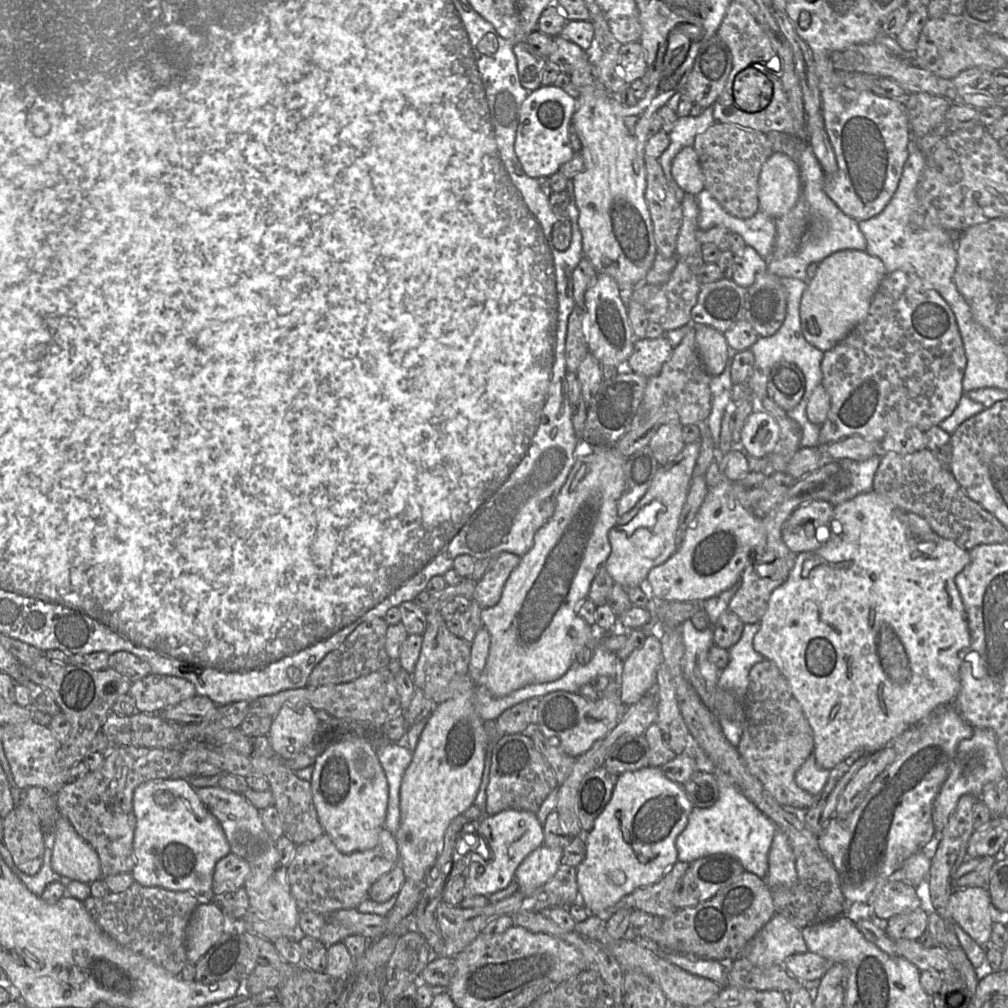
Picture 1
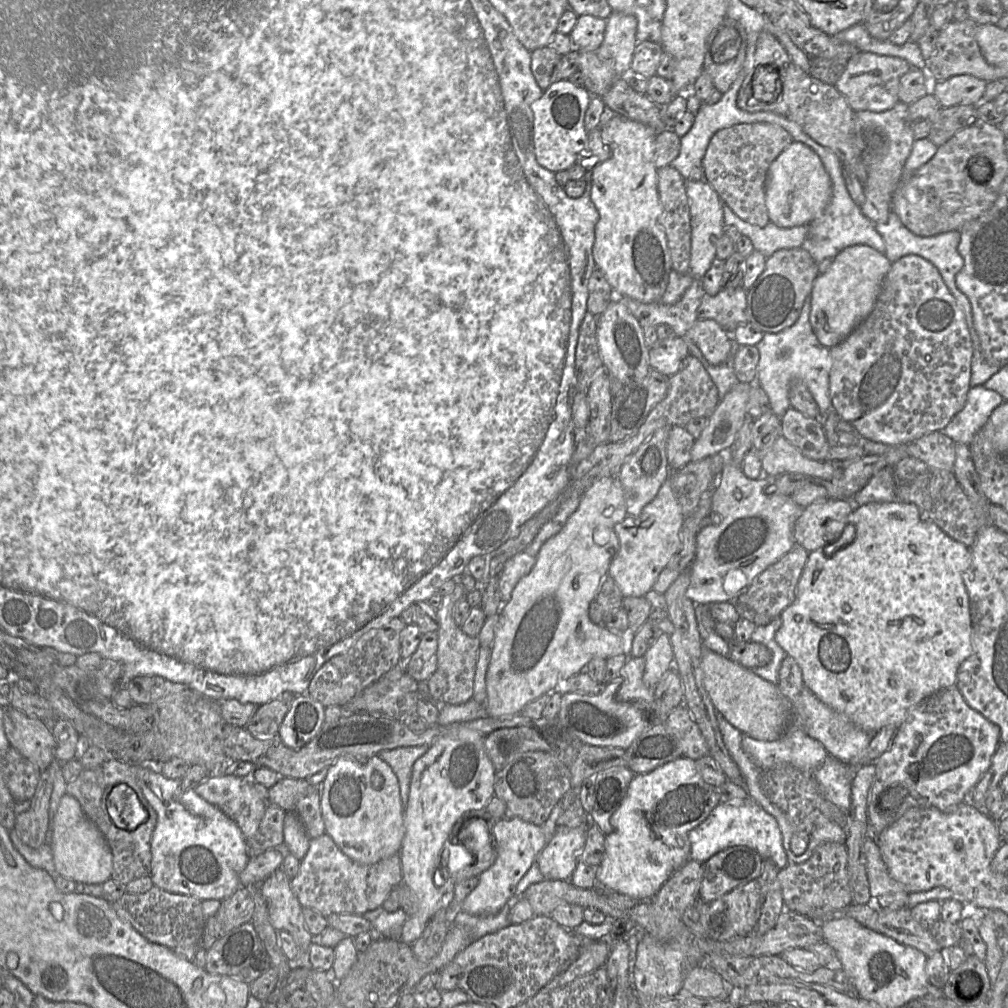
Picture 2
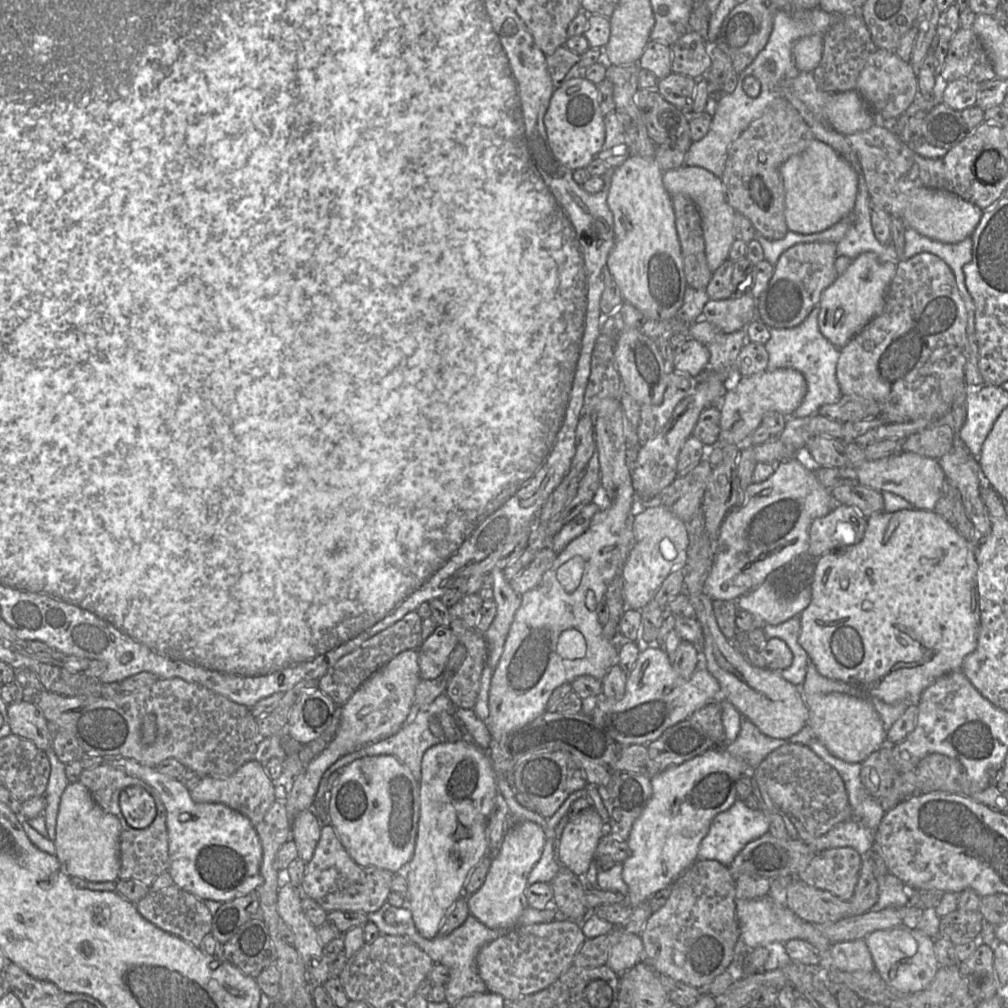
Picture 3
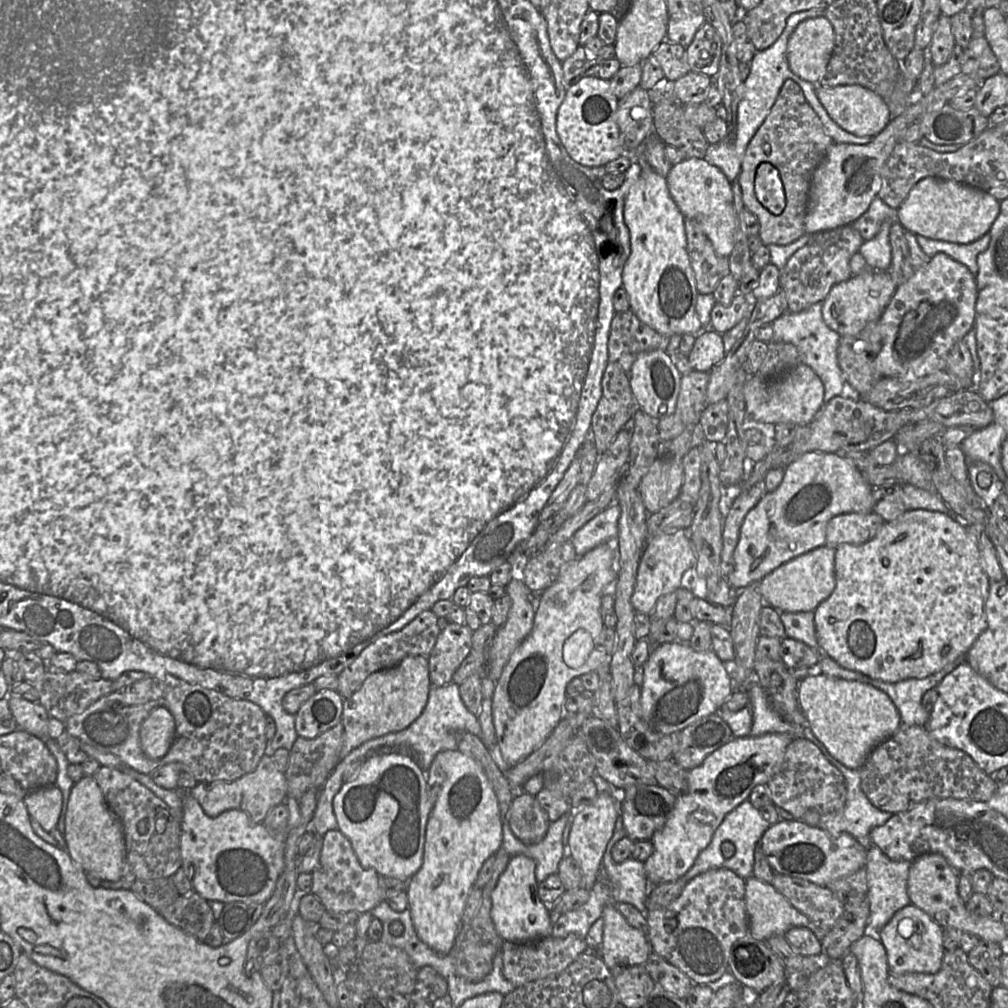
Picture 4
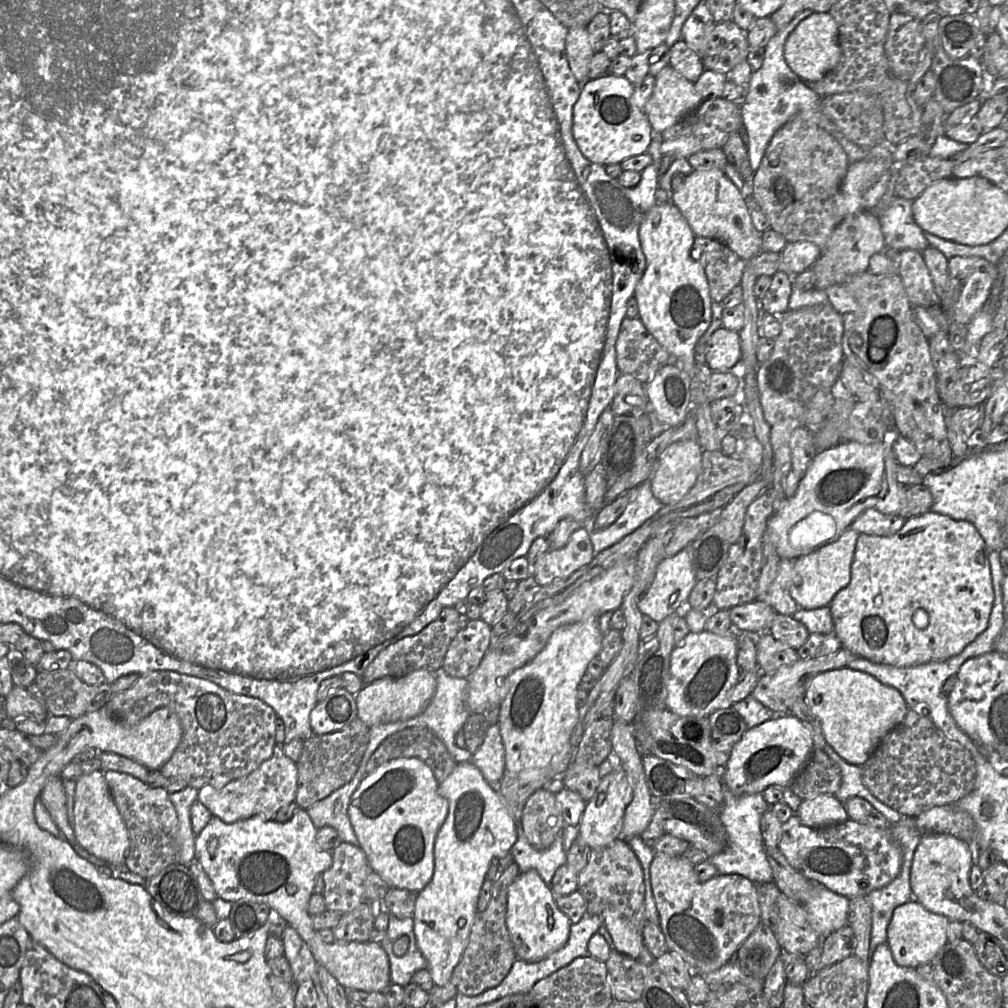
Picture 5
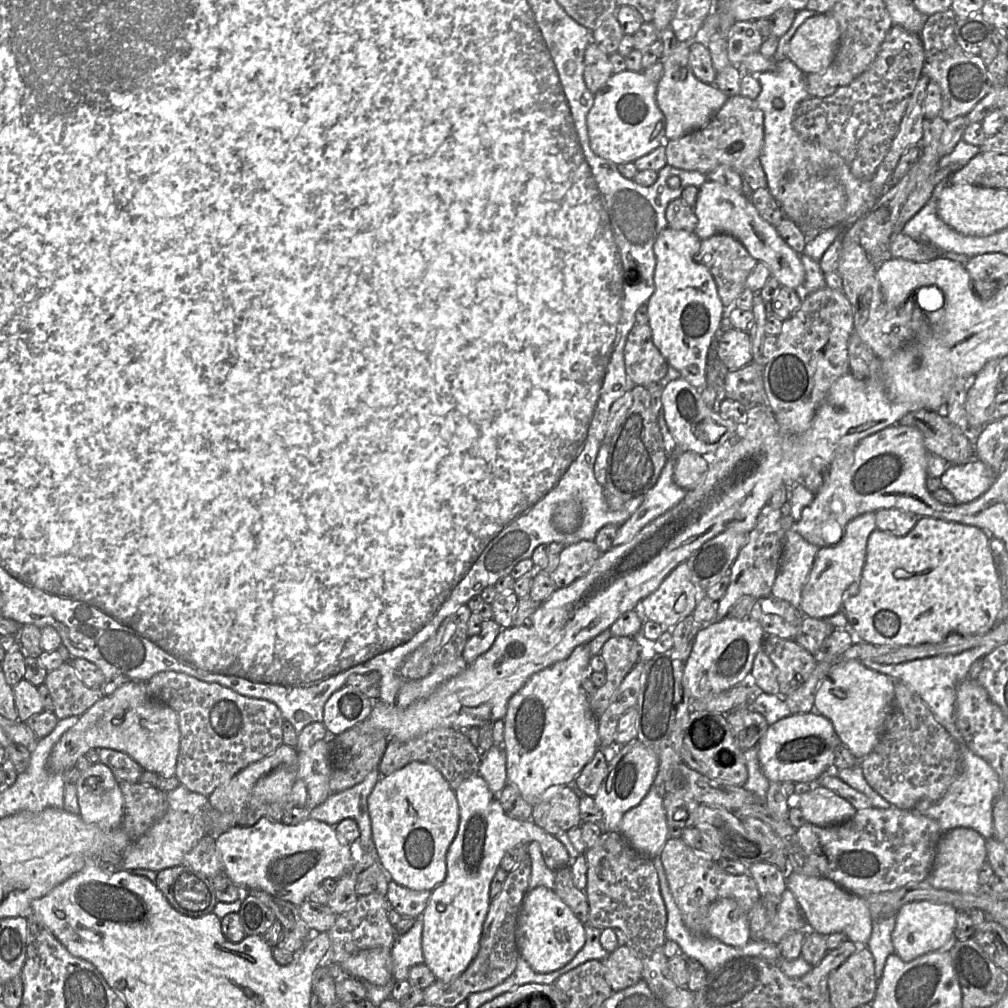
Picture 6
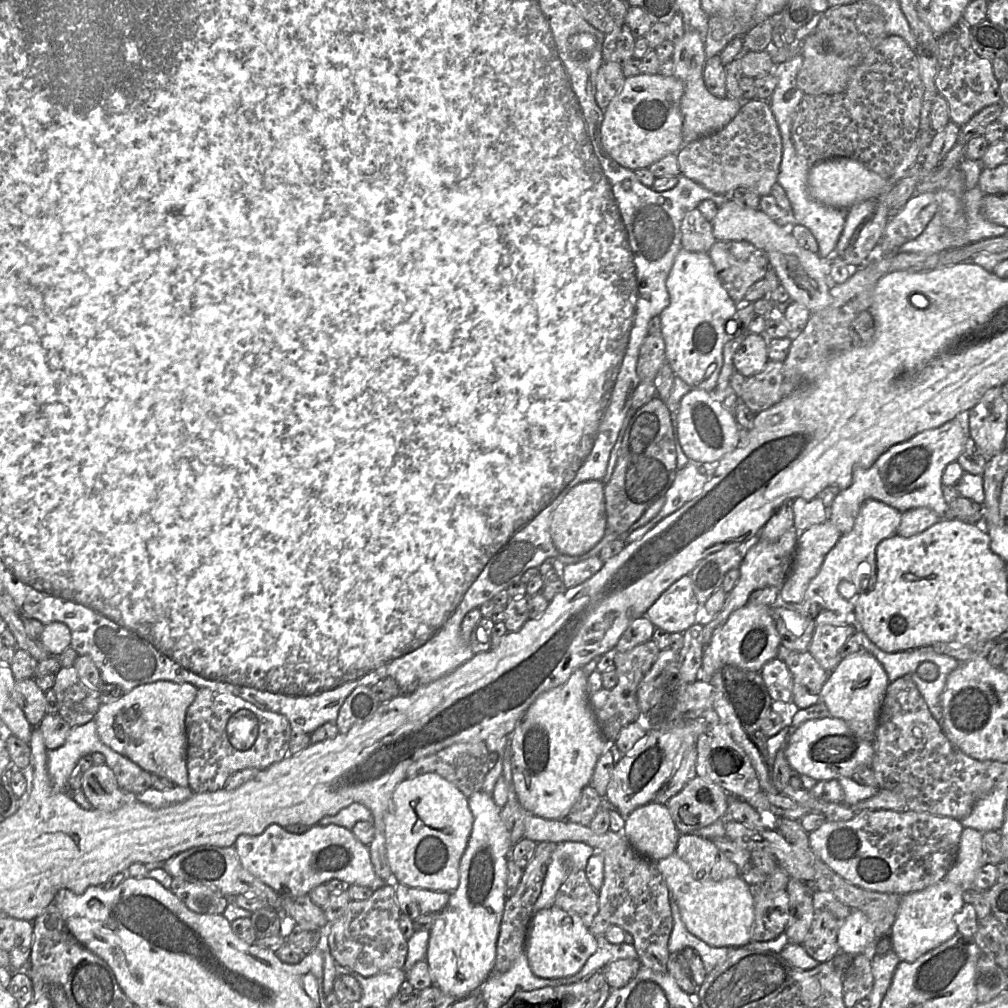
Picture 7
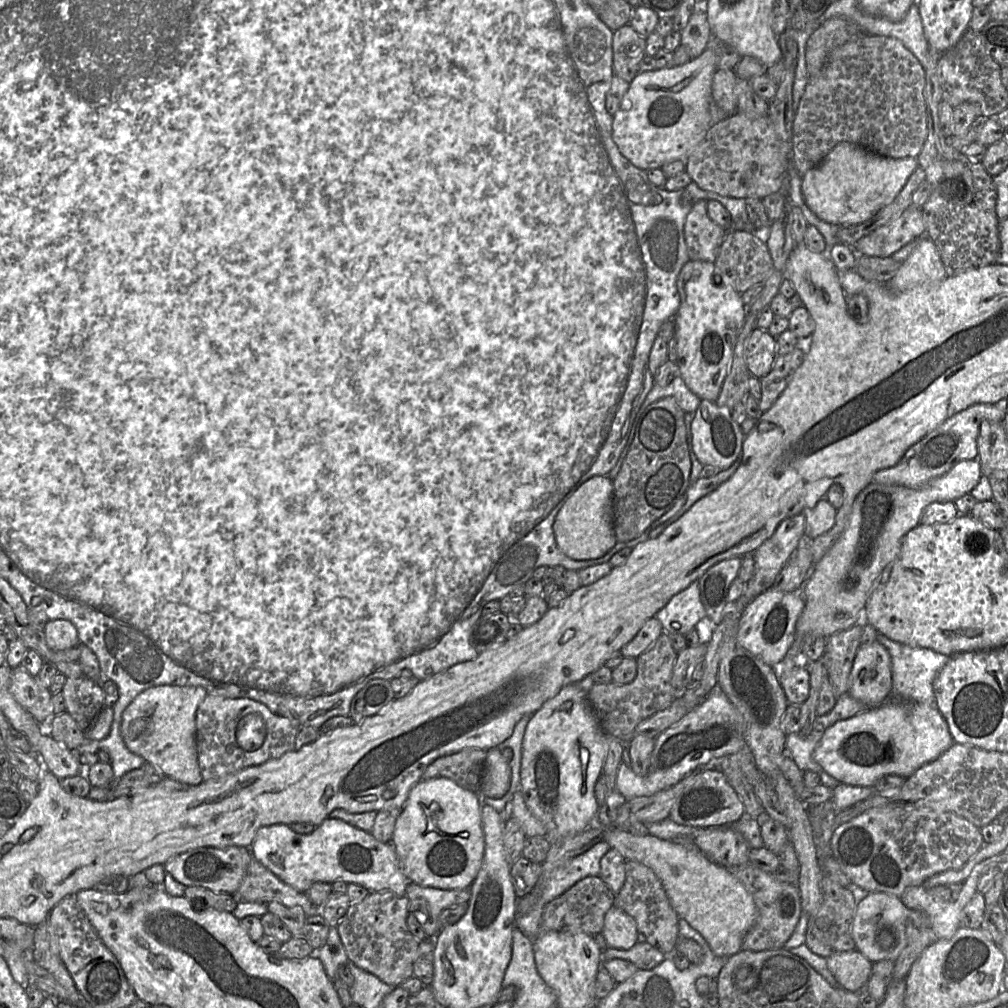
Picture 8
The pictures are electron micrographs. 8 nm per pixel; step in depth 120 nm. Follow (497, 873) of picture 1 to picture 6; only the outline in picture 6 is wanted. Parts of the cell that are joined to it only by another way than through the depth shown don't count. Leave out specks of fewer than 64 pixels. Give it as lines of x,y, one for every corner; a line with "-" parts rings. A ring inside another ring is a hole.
538,886
527,891
518,915
516,943
520,956
535,972
549,973
564,967
585,941
584,924
553,890

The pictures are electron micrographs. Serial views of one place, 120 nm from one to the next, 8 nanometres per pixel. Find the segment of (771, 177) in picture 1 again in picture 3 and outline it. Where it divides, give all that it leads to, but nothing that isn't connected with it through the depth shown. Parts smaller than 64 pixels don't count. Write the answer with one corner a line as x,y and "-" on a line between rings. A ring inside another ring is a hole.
812,140
799,154
780,167
785,190
785,220
790,231
799,234
822,232
849,215
858,193
858,174
831,146

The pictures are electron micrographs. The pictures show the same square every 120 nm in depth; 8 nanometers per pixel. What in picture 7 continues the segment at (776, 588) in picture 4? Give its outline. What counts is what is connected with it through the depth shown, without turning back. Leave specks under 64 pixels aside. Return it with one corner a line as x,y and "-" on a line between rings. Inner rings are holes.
869,499
865,501
856,517
851,531
842,535
836,545
826,554
817,575
810,581
802,601
803,609
815,620
816,624
844,625
853,624
852,617
857,599
871,592
877,580
876,548
884,539
897,534
902,512
884,502

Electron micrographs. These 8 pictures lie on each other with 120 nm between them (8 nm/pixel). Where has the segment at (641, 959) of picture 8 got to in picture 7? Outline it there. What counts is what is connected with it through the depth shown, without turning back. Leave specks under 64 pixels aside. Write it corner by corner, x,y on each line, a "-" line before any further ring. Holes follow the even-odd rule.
604,936
596,938
597,949
589,957
584,966
576,973
575,983
596,971
601,971
607,964
620,959
638,959
638,954
633,945
626,943
611,944

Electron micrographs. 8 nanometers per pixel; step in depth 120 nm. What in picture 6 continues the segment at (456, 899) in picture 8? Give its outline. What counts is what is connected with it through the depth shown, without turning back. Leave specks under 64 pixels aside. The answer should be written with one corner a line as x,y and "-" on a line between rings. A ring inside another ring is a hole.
390,881
386,898
391,909
402,917
417,918
427,906
431,891
415,891

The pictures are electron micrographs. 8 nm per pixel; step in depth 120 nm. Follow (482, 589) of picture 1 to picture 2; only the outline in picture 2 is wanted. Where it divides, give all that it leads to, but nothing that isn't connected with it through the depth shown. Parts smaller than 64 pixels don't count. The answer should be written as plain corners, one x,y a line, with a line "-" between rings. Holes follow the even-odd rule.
519,552
506,561
499,573
499,593
502,604
510,600
517,583
533,569
536,555

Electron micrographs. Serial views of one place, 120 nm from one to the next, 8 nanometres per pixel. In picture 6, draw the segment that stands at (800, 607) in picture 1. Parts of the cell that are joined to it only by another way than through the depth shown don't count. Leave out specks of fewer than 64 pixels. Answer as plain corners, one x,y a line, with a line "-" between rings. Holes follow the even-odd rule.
931,517
920,518
914,528
902,537
897,537
878,529
873,531
867,541
866,560
860,579
859,591
856,595
844,600
841,610
845,614
857,642
879,646
913,646
925,643
936,644
942,642
951,634
981,635
992,630
998,623
998,615
1003,607
1004,595
1000,586
989,539
990,535
978,527

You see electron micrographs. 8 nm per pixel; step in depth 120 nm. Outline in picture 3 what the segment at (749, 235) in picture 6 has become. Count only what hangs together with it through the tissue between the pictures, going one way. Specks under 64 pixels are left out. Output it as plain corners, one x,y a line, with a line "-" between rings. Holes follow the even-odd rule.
683,165
667,170
663,174
663,184
668,194
684,194
688,196
698,209
705,244
707,265
713,273
728,259
730,248
736,240
733,235
735,210
728,197
721,179
712,172
696,166

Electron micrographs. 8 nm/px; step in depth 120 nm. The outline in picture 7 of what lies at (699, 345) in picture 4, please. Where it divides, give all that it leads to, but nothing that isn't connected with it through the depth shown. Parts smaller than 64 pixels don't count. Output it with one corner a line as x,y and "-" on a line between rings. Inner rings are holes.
745,333
733,356
735,370
746,377
760,372
769,360
768,343
763,334

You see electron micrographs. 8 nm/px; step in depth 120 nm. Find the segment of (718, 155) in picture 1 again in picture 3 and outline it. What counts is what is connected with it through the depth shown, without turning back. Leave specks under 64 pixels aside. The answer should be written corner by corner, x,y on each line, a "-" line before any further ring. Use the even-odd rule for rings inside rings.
777,98
728,149
724,172
720,177
728,201
735,212
747,217
757,233
768,240
780,240
789,230
785,220
785,190
780,167
791,156
804,151
814,139
811,128
791,102
-
755,176
763,180
771,193
771,205
767,209
759,207
750,195
750,181

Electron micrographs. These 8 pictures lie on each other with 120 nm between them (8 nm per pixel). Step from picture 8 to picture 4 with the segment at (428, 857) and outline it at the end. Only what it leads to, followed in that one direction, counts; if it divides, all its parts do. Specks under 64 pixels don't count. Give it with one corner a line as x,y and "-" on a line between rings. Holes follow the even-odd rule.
377,754
367,758
362,764
358,774
347,781
335,795
333,810
341,831
350,841
359,863
365,869
375,869
380,876
387,876
408,882
409,879
420,869
423,861
426,826
432,809
432,800
427,793
427,780
418,764
407,754

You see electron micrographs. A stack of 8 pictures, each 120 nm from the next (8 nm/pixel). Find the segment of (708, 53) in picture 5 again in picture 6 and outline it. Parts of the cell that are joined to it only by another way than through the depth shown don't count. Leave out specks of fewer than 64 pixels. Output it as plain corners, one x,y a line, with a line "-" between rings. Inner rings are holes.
737,21
728,32
727,51
731,65
738,67
749,54
759,51
764,37
753,21

